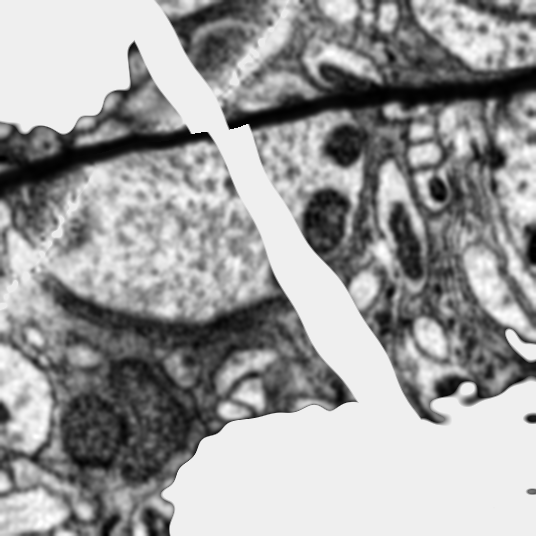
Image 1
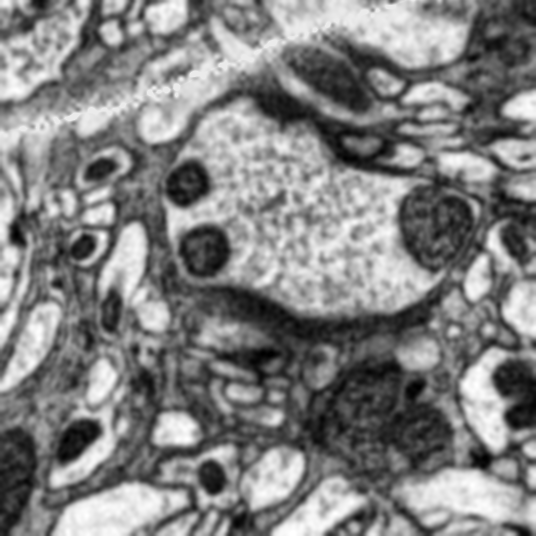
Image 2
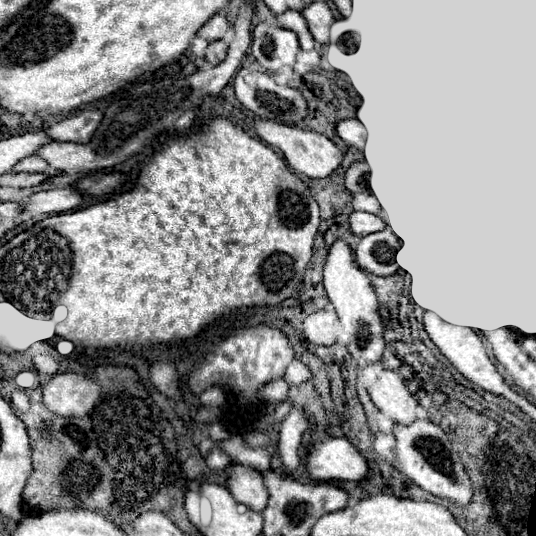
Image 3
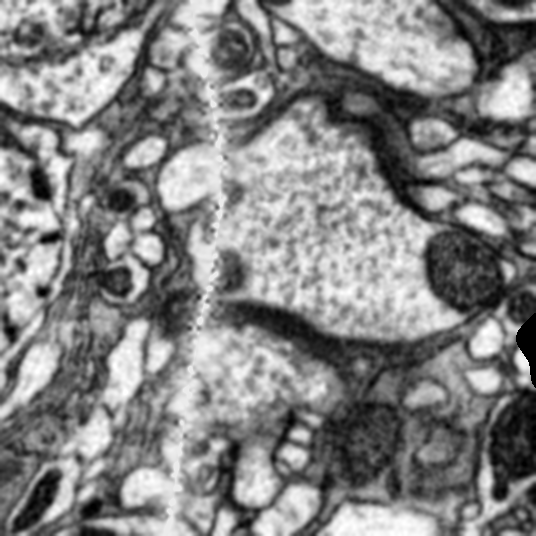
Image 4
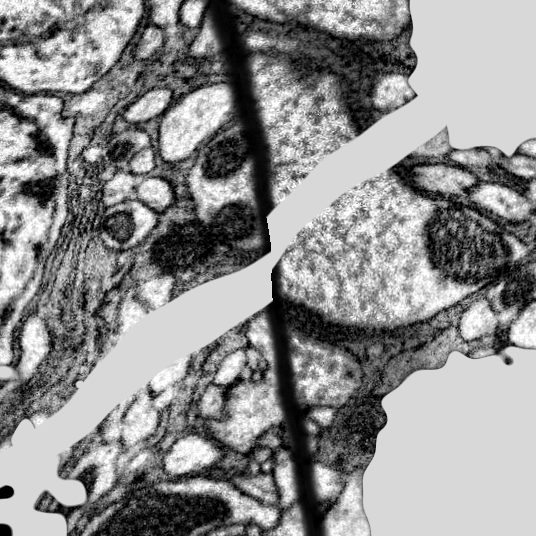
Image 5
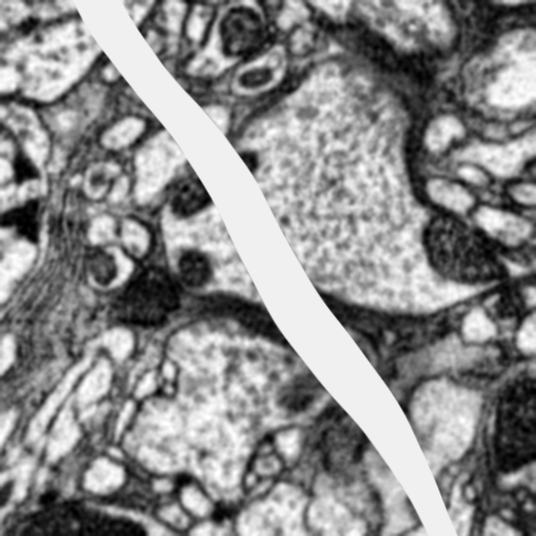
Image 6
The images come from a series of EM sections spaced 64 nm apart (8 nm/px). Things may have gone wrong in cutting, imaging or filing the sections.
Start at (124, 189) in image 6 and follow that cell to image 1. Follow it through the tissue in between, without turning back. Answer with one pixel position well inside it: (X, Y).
(414, 132)

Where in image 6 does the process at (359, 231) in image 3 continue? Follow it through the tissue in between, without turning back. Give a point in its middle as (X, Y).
(135, 238)

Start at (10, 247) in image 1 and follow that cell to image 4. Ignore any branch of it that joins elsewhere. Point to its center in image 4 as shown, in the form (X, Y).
(487, 343)

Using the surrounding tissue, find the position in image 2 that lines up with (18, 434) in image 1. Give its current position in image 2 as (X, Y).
(503, 433)

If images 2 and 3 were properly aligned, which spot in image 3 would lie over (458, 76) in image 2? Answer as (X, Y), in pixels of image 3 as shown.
(4, 131)

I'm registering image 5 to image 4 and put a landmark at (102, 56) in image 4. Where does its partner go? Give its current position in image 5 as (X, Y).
(105, 27)

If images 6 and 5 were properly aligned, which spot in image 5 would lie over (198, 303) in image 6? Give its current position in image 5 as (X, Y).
(244, 249)

